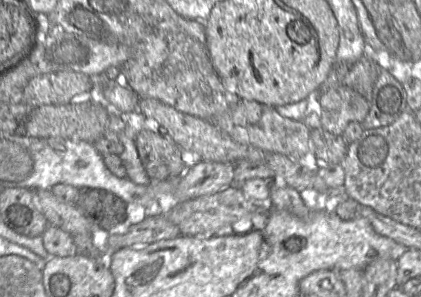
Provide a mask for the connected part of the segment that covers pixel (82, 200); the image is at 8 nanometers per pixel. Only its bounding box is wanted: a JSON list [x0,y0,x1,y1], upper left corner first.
[75,188,127,232]

